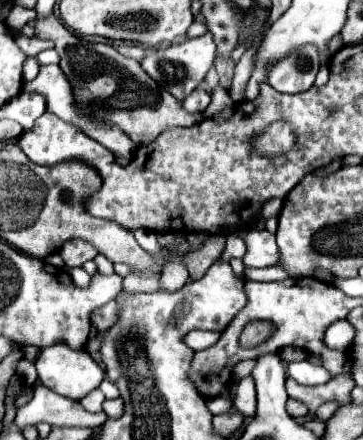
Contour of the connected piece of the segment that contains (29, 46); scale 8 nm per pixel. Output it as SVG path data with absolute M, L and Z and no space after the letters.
M22 32L16 36L16 44L28 56L38 56L42 50L54 48L54 42L52 40L42 40L42 38L36 38L36 36L34 38L28 38Z

